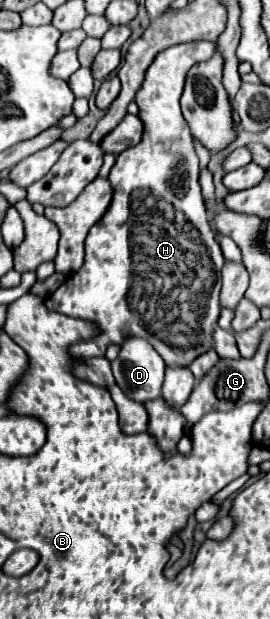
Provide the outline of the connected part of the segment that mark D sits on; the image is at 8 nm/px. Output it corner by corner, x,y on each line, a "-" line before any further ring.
127,339
111,369
115,383
129,399
147,403
161,395
165,363
145,339

